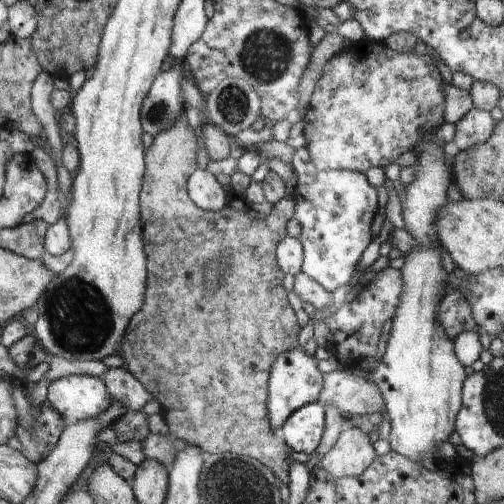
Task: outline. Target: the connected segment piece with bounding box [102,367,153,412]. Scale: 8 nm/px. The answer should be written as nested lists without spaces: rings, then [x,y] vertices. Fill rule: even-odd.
[[[123,367],[109,368],[102,380],[113,400],[127,406],[128,411],[142,411],[144,404],[153,399],[144,385]]]

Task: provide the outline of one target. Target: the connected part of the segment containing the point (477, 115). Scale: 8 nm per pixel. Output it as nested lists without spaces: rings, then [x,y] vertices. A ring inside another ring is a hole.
[[[472,107],[456,124],[452,142],[454,151],[483,143],[492,133],[495,120],[488,111]]]

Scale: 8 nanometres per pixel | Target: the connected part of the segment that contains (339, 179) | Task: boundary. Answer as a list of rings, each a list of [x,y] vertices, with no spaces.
[[[306,147],[296,149],[290,163],[297,178],[294,218],[301,226],[299,239],[304,252],[301,271],[333,293],[350,281],[362,252],[373,240],[370,226],[379,207],[376,187],[368,183],[365,173],[318,170]]]

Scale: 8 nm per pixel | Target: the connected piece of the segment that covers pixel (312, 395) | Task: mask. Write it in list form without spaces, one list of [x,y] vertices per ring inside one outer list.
[[[300,347],[279,354],[273,362],[267,388],[268,420],[274,432],[279,433],[295,410],[316,403],[323,388],[324,374],[318,369],[318,360],[314,355],[304,353]]]

